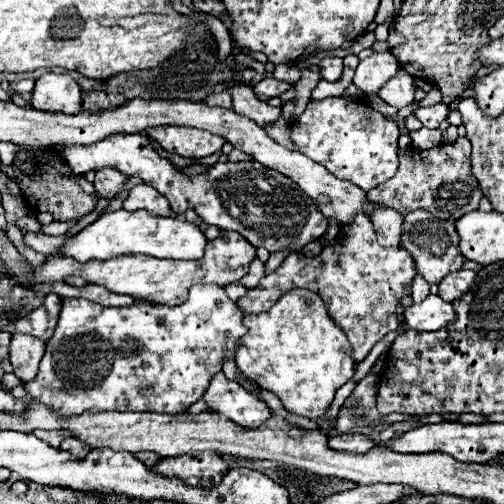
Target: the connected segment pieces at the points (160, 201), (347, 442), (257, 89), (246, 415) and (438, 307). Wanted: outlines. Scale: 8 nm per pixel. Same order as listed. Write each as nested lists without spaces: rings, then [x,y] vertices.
[[[138,185],[130,191],[128,199],[124,201],[124,209],[126,211],[138,211],[144,209],[156,217],[170,217],[172,209],[166,201],[166,197],[162,197],[156,189],[152,189],[150,185]]]
[[[346,433],[346,435],[330,435],[328,445],[336,451],[352,451],[352,453],[366,453],[376,443],[362,433]]]
[[[268,75],[268,77],[264,77],[260,83],[254,85],[254,93],[262,93],[262,95],[266,95],[266,97],[276,97],[276,95],[288,91],[290,87],[292,87],[290,83],[286,83],[286,81],[278,81],[276,77]]]
[[[222,371],[212,377],[204,401],[212,411],[226,415],[242,427],[260,427],[270,417],[270,409],[264,401],[242,389],[238,383],[226,379]]]
[[[428,295],[422,303],[414,303],[404,311],[404,319],[414,331],[438,331],[456,321],[452,303],[446,303],[438,295]]]

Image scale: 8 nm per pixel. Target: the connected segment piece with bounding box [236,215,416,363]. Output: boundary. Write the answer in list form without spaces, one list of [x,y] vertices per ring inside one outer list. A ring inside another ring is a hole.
[[[358,215],[352,225],[340,227],[340,235],[324,249],[324,253],[314,259],[308,259],[302,253],[290,253],[274,273],[266,275],[260,285],[250,289],[236,305],[244,315],[262,313],[268,311],[286,291],[294,287],[310,289],[324,299],[330,317],[344,329],[352,345],[354,363],[360,363],[386,333],[400,327],[396,307],[404,295],[410,295],[414,277],[412,255],[404,247],[380,247],[372,221]]]

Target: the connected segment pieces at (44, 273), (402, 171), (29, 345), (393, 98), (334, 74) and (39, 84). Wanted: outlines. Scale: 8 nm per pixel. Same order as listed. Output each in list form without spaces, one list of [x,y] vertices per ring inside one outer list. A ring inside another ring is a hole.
[[[220,231],[214,241],[208,241],[204,247],[204,257],[198,261],[174,261],[174,259],[156,259],[148,255],[120,255],[106,261],[88,261],[80,263],[72,257],[52,255],[42,267],[34,269],[32,283],[54,283],[64,281],[70,275],[80,275],[88,283],[102,285],[114,293],[124,293],[134,299],[146,299],[164,305],[180,305],[188,299],[188,289],[194,283],[214,283],[230,285],[238,283],[246,273],[250,263],[256,259],[256,249],[236,231]]]
[[[458,137],[454,143],[442,143],[428,151],[416,147],[398,149],[398,159],[400,167],[396,175],[368,191],[368,199],[372,203],[384,203],[400,215],[414,209],[426,209],[444,221],[458,221],[462,215],[478,209],[484,195],[470,171],[470,141],[466,137]]]
[[[12,335],[10,341],[10,363],[14,367],[14,375],[26,383],[38,373],[38,363],[44,355],[46,343],[30,337],[30,335]]]
[[[400,69],[396,73],[396,77],[392,77],[392,81],[388,81],[384,85],[384,89],[380,89],[378,97],[384,99],[388,105],[394,105],[400,109],[400,107],[406,107],[414,101],[414,89],[416,89],[414,77],[408,71]]]
[[[324,57],[320,63],[320,75],[326,81],[338,81],[342,75],[342,59],[340,57]]]
[[[48,71],[36,81],[30,105],[38,111],[76,115],[82,111],[82,89],[70,75]]]

